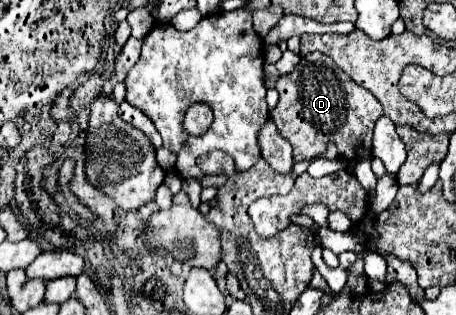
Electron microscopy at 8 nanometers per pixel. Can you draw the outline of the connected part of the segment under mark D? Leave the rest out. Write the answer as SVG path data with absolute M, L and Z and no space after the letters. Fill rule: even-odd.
M310 53L300 59L292 73L276 81L280 101L270 113L278 133L294 147L294 159L306 161L320 157L328 143L336 143L340 157L354 163L372 155L372 129L382 115L376 97L356 85L334 61L322 53Z

